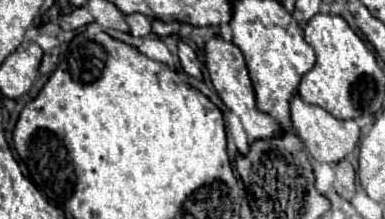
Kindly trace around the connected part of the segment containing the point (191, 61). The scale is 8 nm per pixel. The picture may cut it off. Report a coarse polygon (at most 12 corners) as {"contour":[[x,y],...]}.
{"contour":[[180,42],[178,58],[184,72],[202,80],[202,64],[192,46]]}

